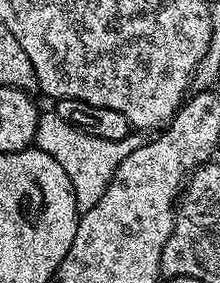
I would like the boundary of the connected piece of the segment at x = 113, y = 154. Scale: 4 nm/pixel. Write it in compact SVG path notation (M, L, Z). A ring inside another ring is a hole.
M55 111L41 112L38 123L36 124L35 148L42 150L46 155L58 159L62 171L70 175L70 183L74 183L74 199L76 208L83 211L94 207L102 195L106 195L106 187L114 179L114 171L138 147L144 145L145 138L139 132L132 131L126 139L98 139L94 135L86 135L78 127L66 123Z

